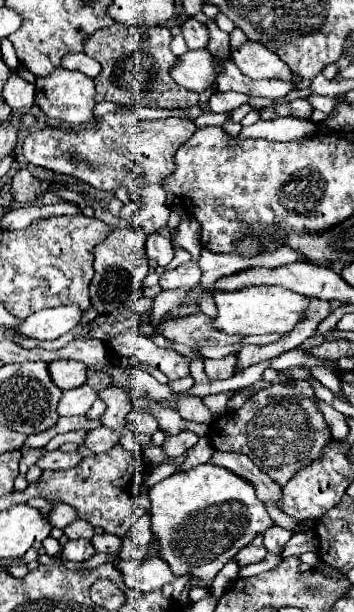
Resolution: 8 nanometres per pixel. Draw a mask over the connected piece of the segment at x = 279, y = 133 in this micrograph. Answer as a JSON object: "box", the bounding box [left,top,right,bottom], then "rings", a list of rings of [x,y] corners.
{"box":[232,117,318,145],"rings":[[[294,117],[258,121],[250,127],[242,127],[242,131],[232,141],[232,145],[236,145],[236,141],[248,139],[248,137],[262,137],[262,139],[286,143],[286,141],[294,141],[294,139],[302,139],[302,137],[312,135],[316,131],[316,127],[318,125],[314,121],[302,121],[302,119],[294,119]]]}

